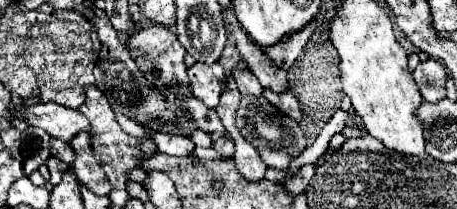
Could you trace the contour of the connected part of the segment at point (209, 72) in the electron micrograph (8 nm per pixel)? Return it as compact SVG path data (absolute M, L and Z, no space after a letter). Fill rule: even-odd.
M194 64L192 68L188 68L188 76L190 76L190 92L200 98L208 108L216 108L220 94L226 88L226 74L222 64Z

